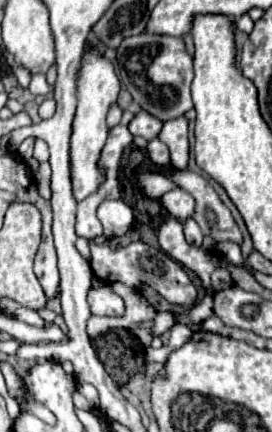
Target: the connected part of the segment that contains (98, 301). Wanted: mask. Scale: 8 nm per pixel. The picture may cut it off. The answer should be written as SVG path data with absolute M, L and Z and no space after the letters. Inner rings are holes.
M92 286L88 290L88 304L96 316L120 316L124 314L124 300L108 286Z

